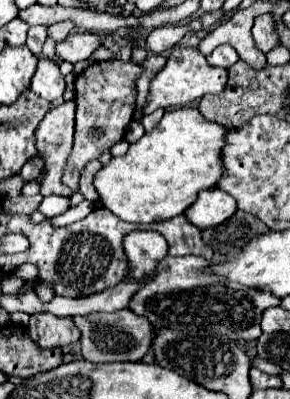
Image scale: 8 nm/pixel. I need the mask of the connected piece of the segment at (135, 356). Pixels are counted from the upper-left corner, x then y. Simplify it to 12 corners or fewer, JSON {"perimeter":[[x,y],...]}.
{"perimeter":[[132,309],[72,317],[82,357],[140,361],[152,323]]}

